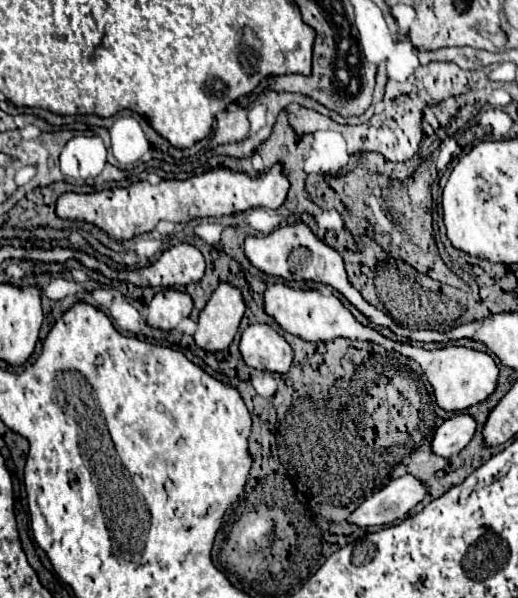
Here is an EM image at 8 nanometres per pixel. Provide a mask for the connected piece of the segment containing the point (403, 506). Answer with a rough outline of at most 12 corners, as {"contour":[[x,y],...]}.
{"contour":[[406,474],[352,512],[356,526],[404,518],[428,494]]}

